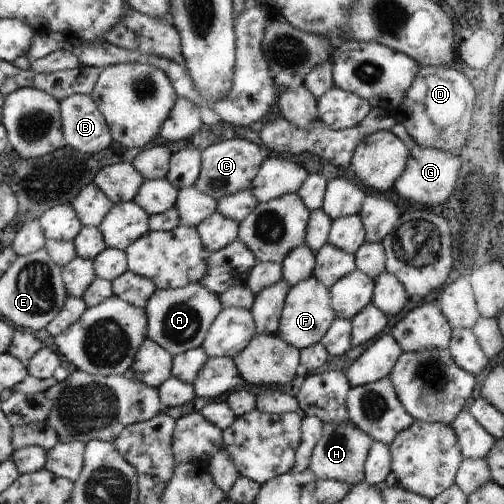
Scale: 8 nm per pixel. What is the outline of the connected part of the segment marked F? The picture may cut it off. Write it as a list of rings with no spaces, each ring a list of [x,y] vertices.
[[[312,275],[304,283],[290,287],[284,310],[281,312],[280,330],[277,335],[288,344],[294,345],[294,348],[312,347],[313,344],[321,342],[336,320],[337,313],[330,300],[330,289]]]

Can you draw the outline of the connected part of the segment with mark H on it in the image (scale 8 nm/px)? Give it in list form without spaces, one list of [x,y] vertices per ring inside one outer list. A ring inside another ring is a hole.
[[[349,421],[323,423],[320,440],[311,454],[310,469],[317,480],[338,480],[351,486],[365,481],[365,463],[372,450],[373,437]]]

